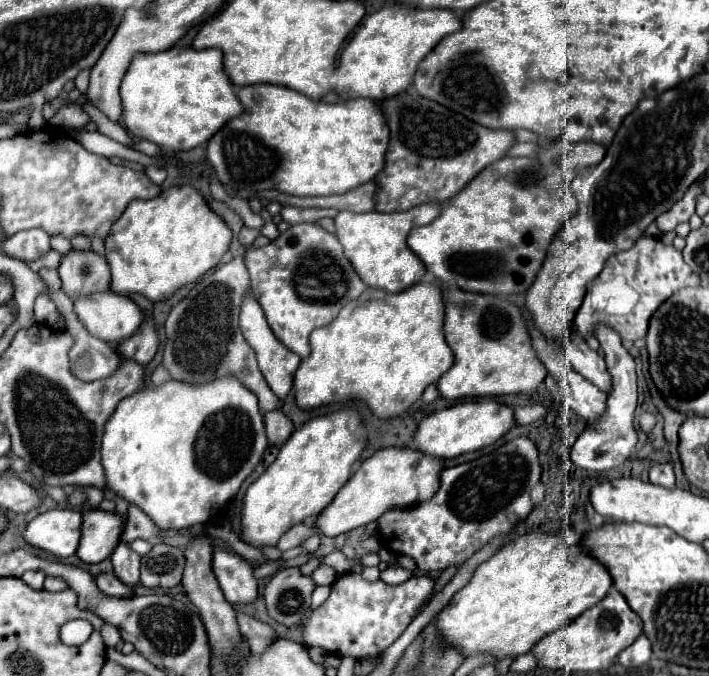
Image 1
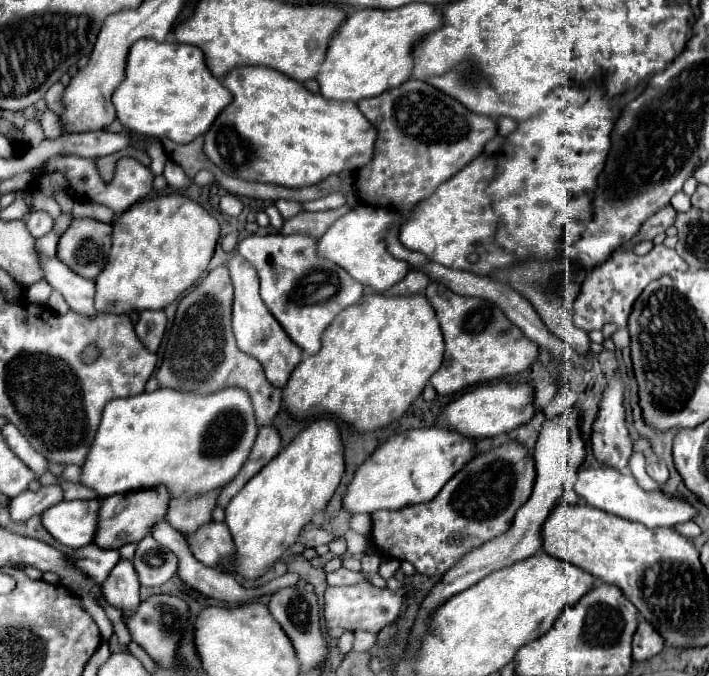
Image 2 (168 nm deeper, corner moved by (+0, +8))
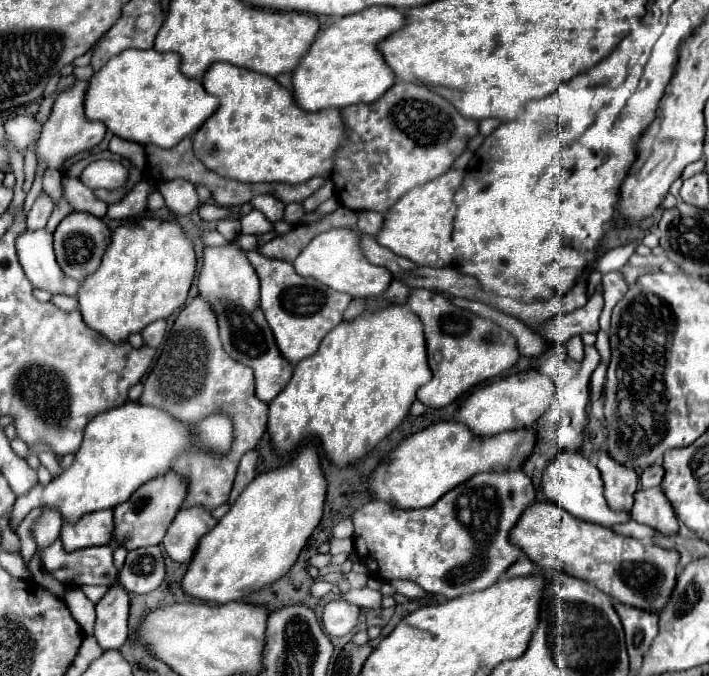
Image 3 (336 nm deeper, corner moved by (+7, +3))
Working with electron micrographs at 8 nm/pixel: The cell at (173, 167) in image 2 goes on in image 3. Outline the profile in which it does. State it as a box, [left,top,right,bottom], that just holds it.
[159,180,199,216]

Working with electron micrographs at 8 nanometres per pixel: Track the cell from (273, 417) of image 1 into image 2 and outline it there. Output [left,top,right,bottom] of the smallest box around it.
[218,425,280,509]

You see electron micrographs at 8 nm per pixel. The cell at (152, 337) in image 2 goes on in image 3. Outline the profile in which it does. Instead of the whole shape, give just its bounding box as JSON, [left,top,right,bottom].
[141,320,167,348]

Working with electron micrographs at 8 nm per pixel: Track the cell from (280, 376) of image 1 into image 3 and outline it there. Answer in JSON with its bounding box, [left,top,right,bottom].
[199,240,293,402]

